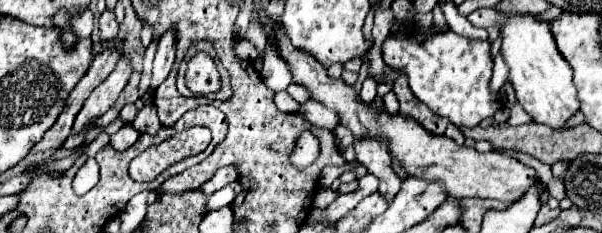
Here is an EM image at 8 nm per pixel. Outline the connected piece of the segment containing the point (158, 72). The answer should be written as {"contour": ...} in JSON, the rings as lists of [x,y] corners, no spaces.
{"contour":[[[169,28],[159,40],[155,62],[153,62],[153,78],[151,78],[151,88],[157,88],[167,76],[175,60],[175,44],[177,44],[177,30]]]}

